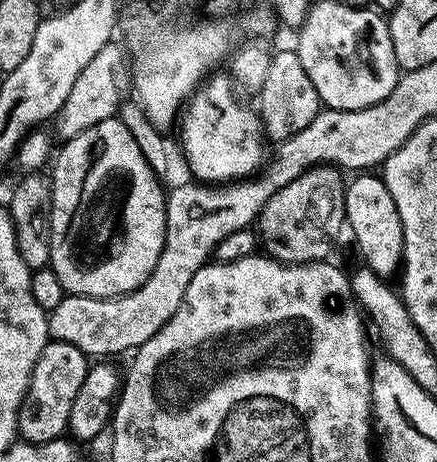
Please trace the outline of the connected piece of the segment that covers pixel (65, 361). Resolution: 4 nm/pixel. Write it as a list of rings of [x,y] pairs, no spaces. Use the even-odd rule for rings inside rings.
[[[49,341],[45,345],[34,365],[34,373],[28,386],[28,398],[22,401],[18,413],[16,430],[21,440],[29,443],[45,443],[61,438],[68,431],[70,405],[74,397],[78,397],[82,381],[86,381],[89,366],[89,356],[84,355],[82,349],[74,345],[55,341]]]

